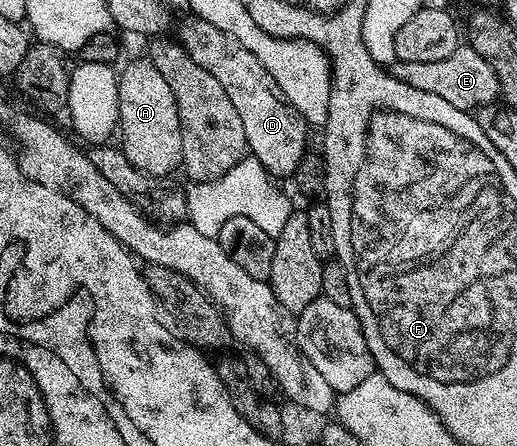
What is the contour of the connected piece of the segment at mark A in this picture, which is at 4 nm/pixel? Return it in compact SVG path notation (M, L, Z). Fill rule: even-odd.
M147 59L132 61L118 73L118 111L120 112L120 123L118 126L119 148L123 149L126 159L138 167L138 171L149 173L152 177L167 178L167 173L179 170L182 165L182 131L178 119L178 107L174 103L174 91L162 79L158 67L154 67Z

